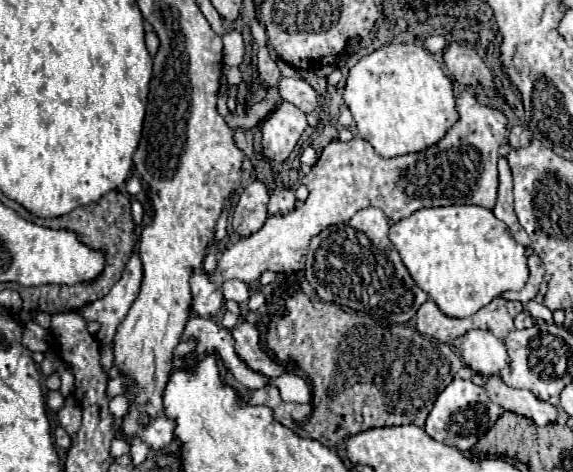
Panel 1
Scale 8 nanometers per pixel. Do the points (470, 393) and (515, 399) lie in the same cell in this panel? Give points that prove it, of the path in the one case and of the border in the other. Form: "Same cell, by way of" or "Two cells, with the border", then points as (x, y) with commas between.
Two cells, with the border (484, 386), (489, 398), (495, 404), (502, 406), (504, 411)

